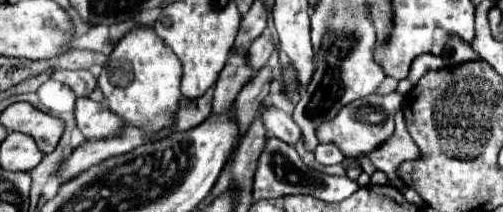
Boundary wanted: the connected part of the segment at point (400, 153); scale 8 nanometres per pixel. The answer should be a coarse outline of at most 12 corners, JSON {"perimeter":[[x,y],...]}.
{"perimeter":[[401,111],[393,137],[381,149],[365,153],[379,171],[401,187],[395,173],[399,163],[419,157],[405,129]]}

